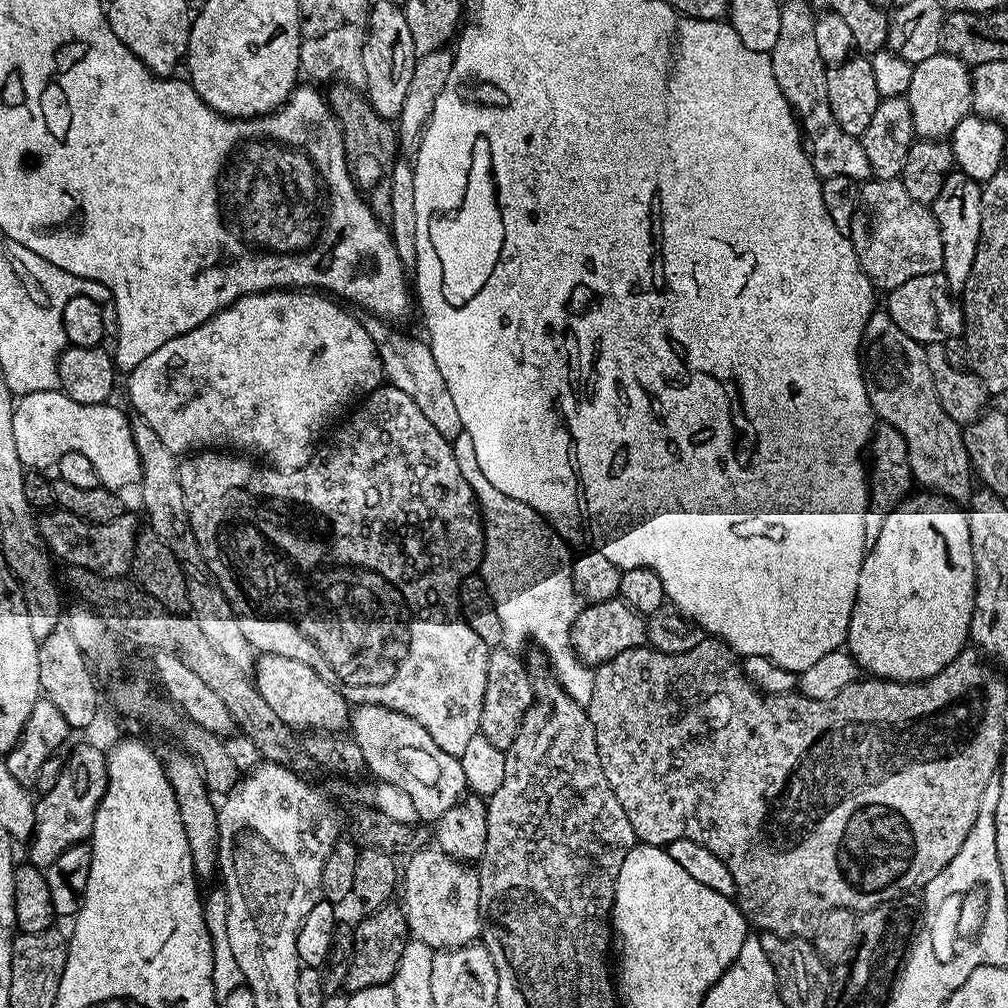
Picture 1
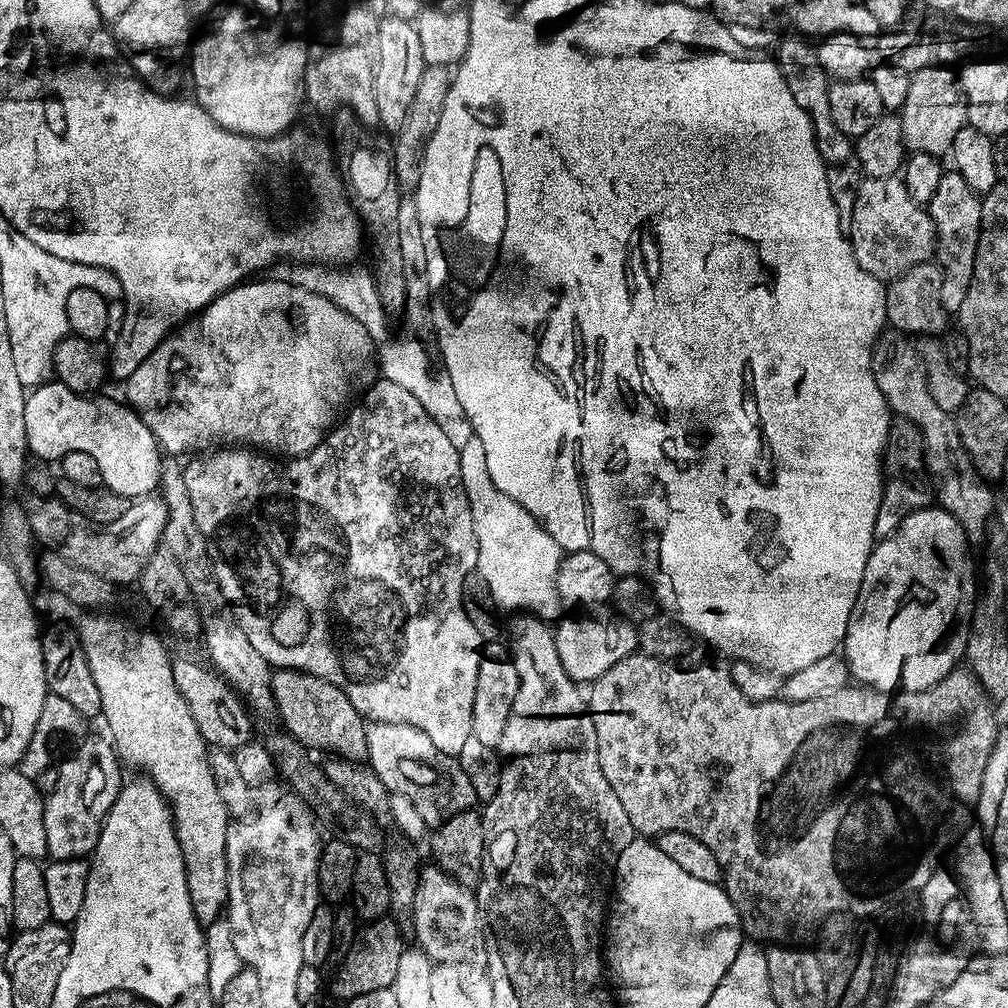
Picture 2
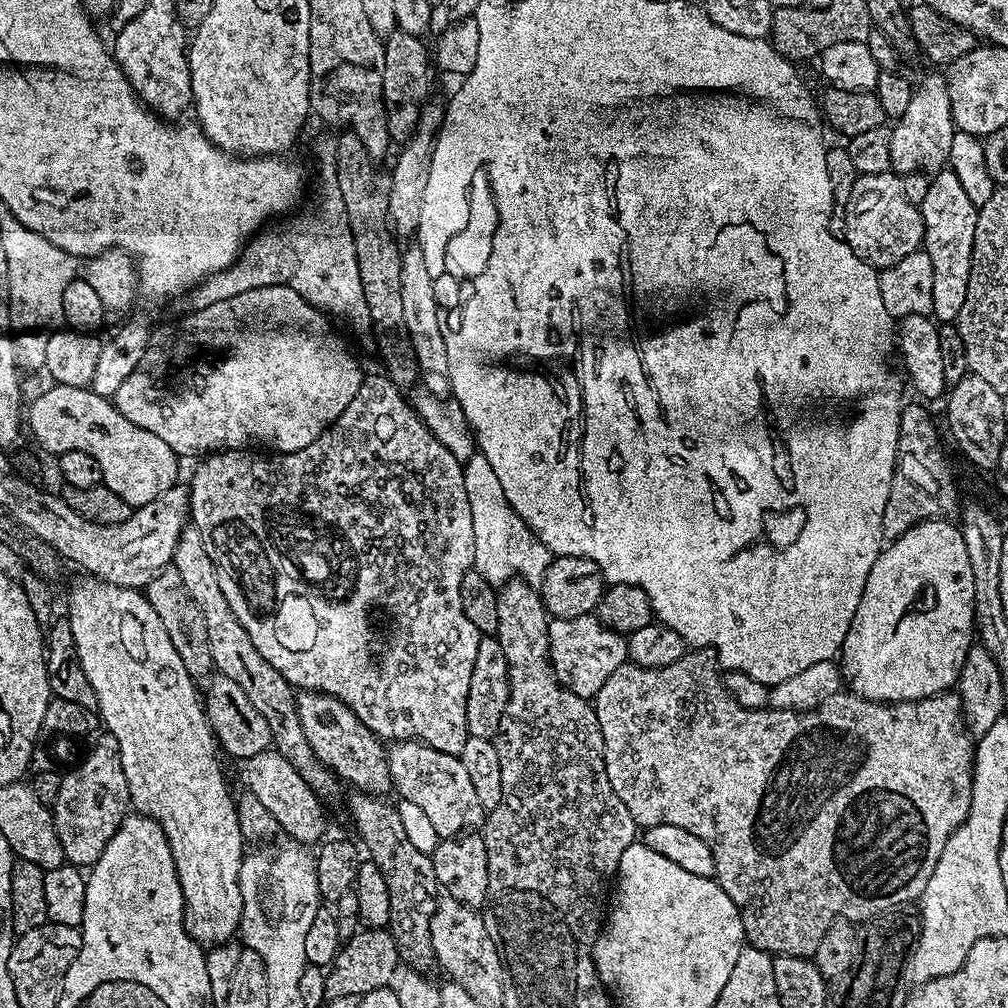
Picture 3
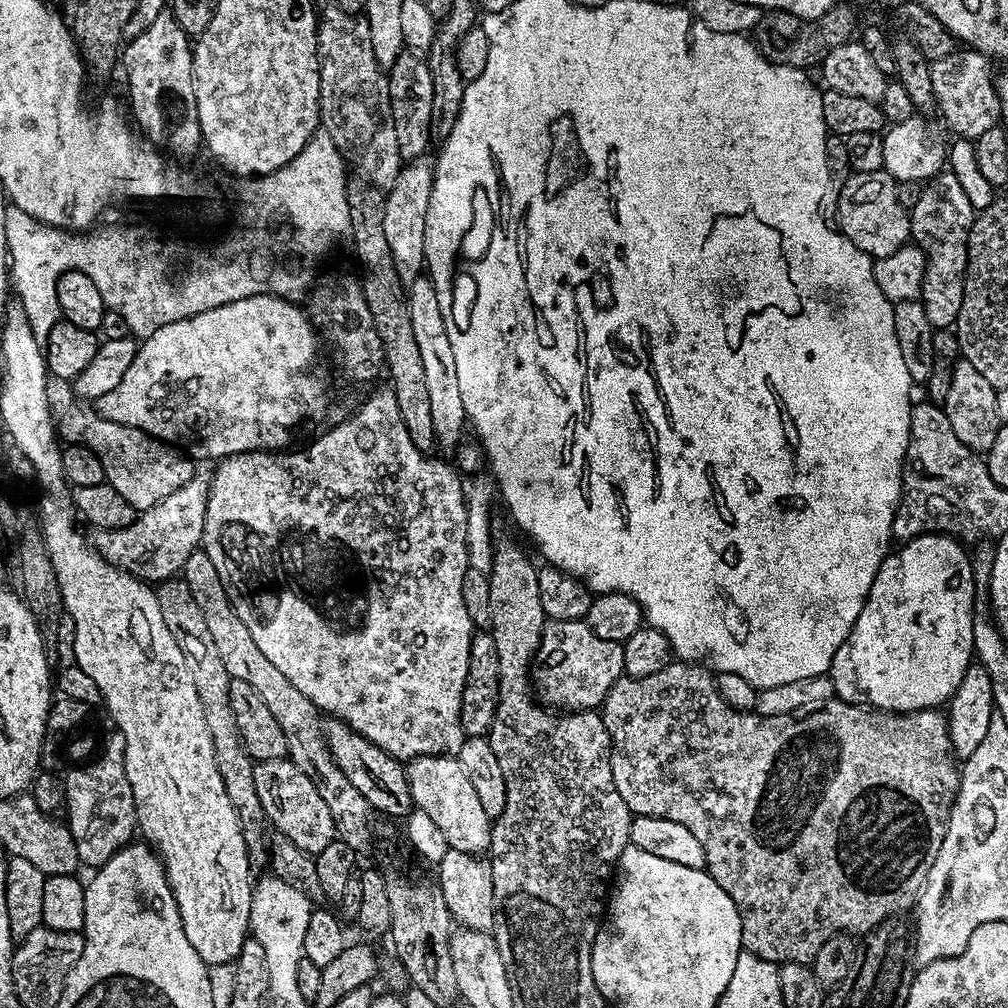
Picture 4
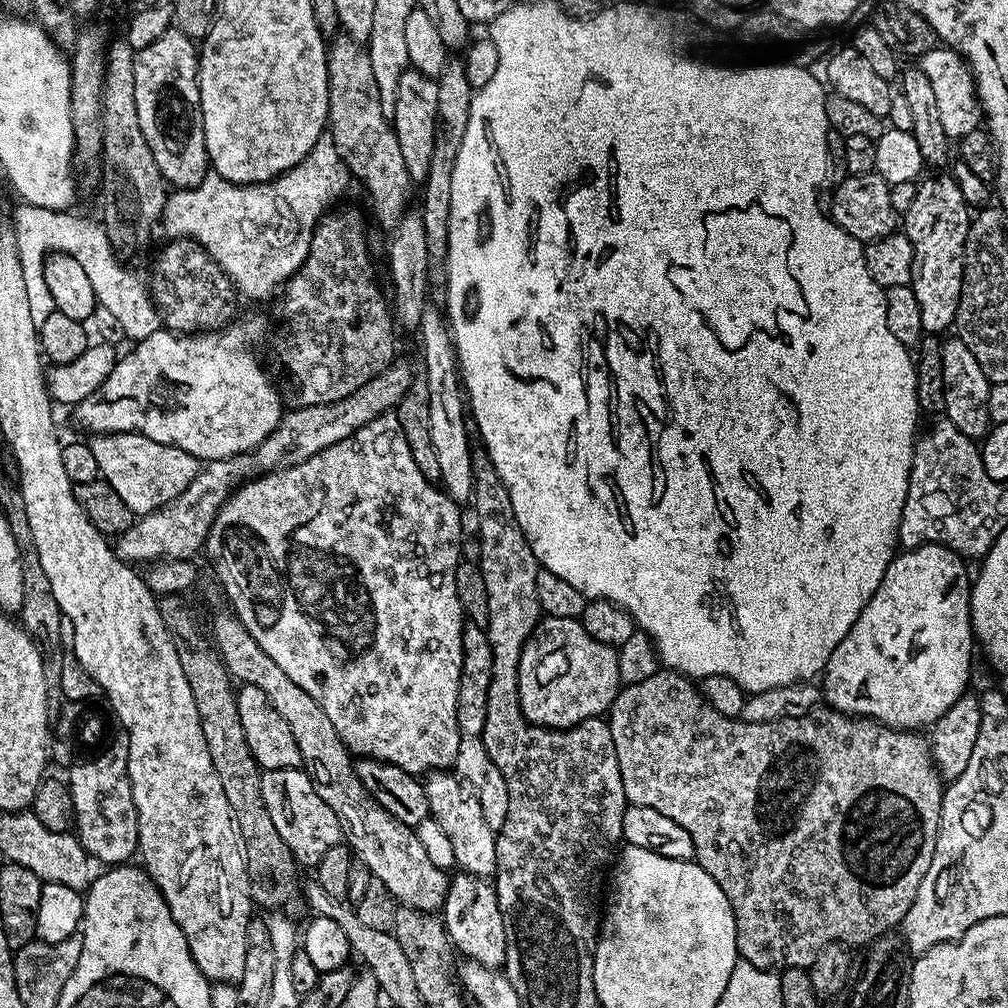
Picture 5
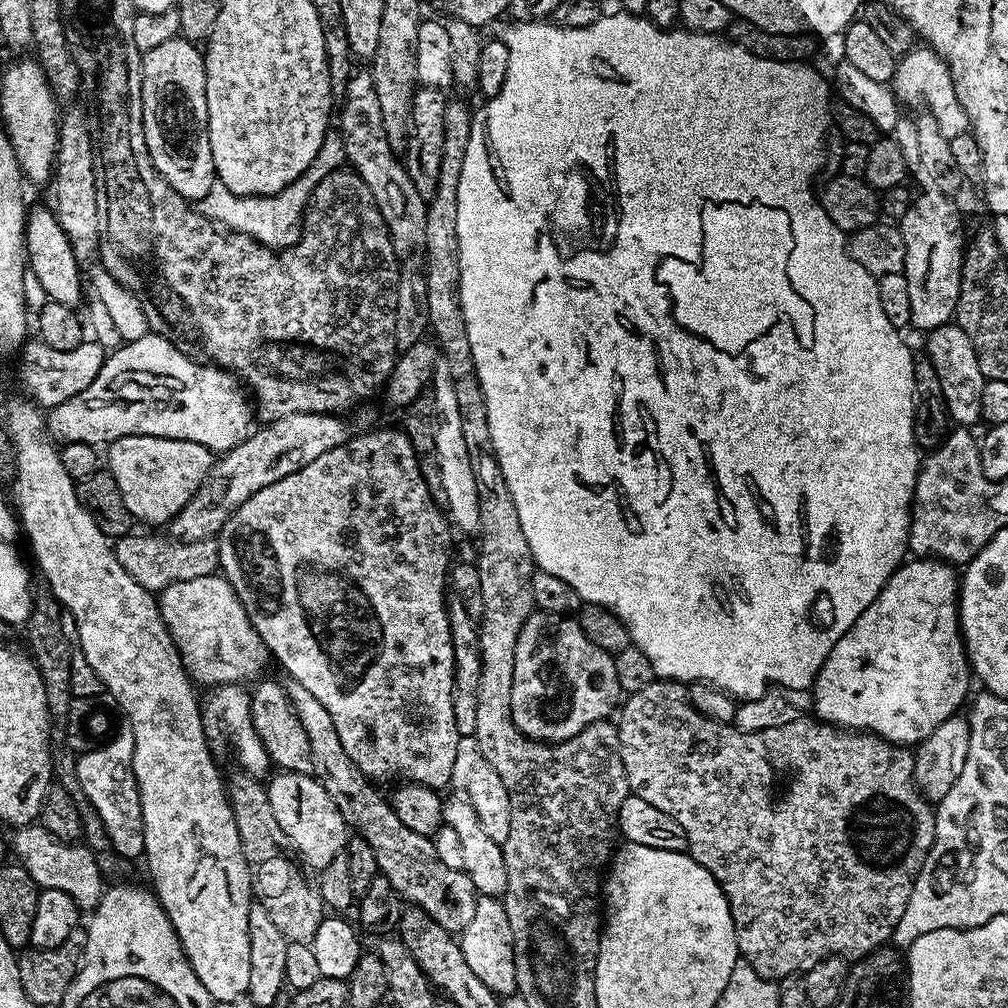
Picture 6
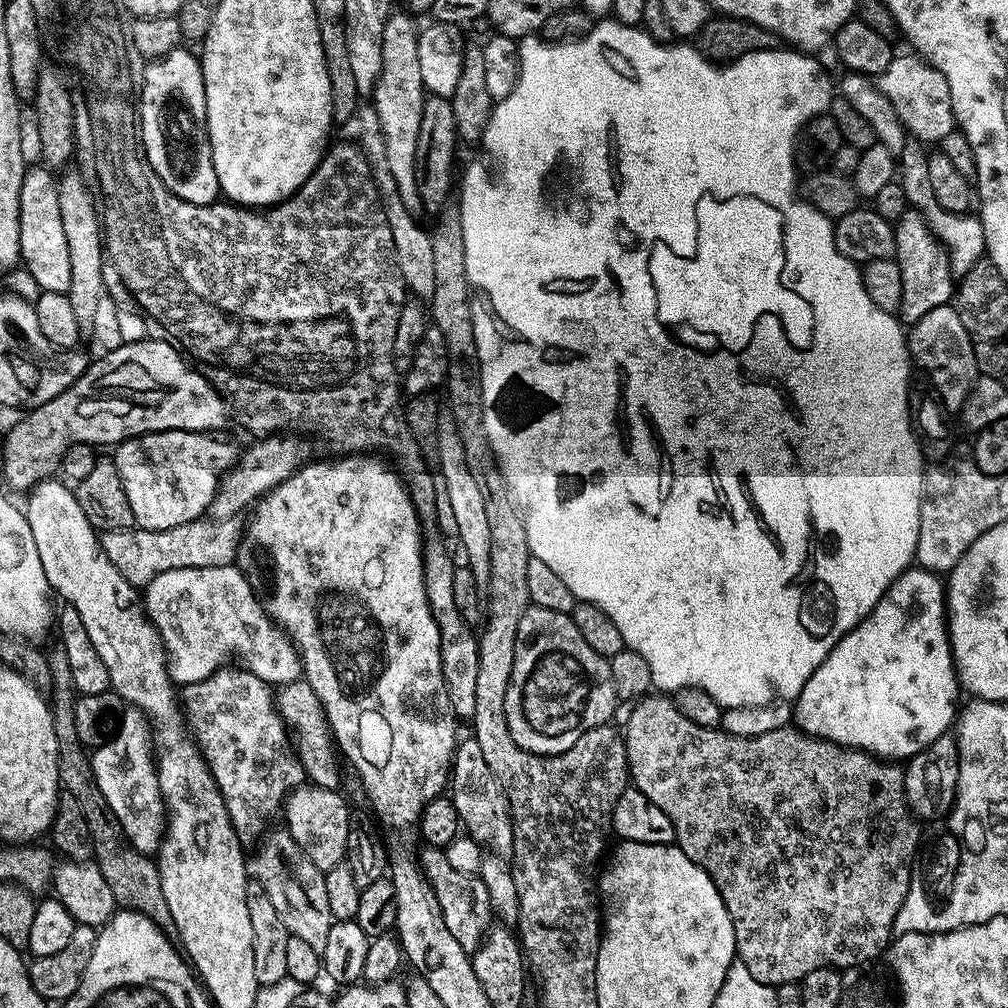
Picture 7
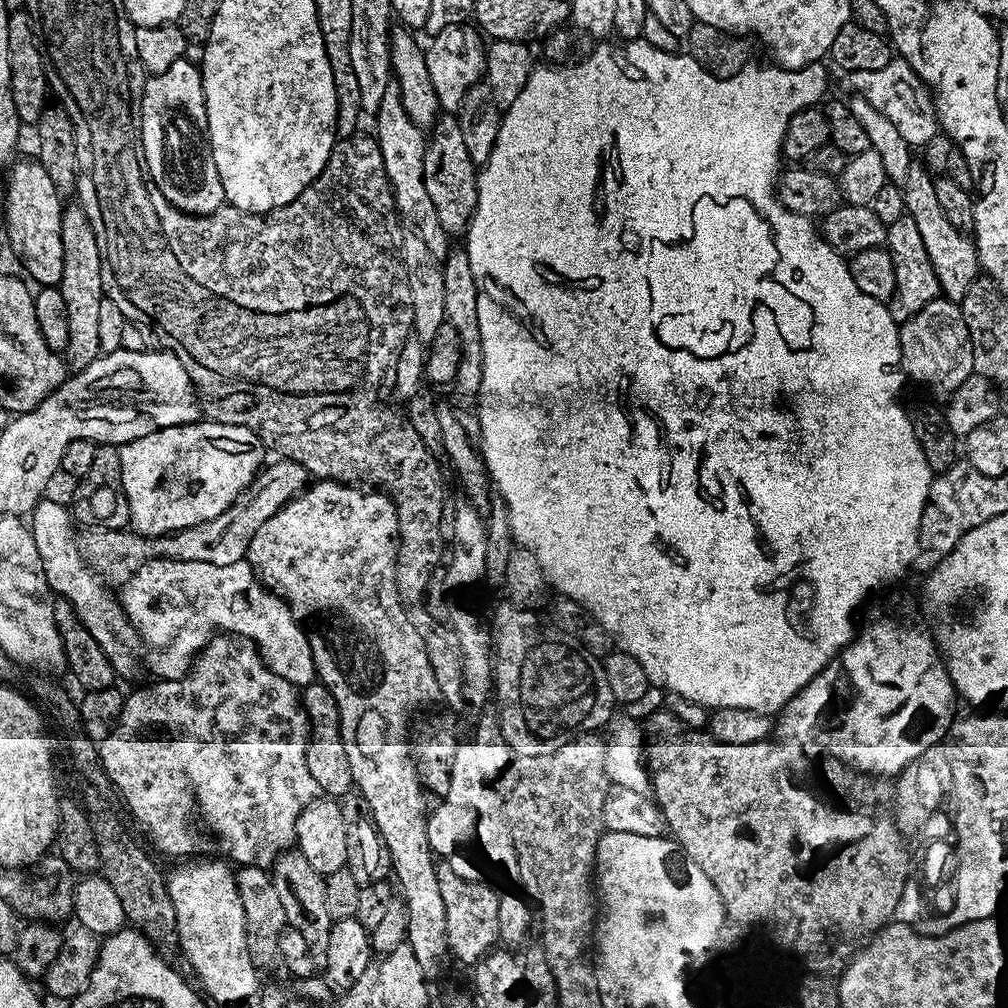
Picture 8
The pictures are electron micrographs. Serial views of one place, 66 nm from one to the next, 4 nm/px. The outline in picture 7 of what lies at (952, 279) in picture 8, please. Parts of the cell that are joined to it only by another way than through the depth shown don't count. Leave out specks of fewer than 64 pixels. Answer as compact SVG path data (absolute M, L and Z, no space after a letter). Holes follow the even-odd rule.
M907 137L902 150L898 153L898 183L905 191L906 200L913 211L920 212L924 221L931 228L940 243L945 246L951 272L955 279L960 279L974 266L974 262L983 259L985 255L985 231L982 230L979 215L965 213L956 215L948 210L943 210L938 203L931 187L929 153L923 141L916 137Z

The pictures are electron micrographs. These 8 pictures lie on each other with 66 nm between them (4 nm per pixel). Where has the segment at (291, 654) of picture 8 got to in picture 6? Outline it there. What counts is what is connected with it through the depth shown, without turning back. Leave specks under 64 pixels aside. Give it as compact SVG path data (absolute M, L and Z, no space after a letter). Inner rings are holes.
M224 575L174 582L159 593L158 603L160 616L180 651L184 670L197 685L240 684L244 679L255 681L259 672L270 664L268 647L250 622L234 586L230 586Z

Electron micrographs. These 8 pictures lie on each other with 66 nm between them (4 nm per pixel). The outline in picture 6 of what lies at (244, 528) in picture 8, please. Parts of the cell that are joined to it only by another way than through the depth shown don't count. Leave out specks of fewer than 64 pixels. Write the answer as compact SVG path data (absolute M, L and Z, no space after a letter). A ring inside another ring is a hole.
M136 535L121 536L115 541L116 557L118 562L122 562L122 570L126 570L126 574L130 574L130 578L134 578L134 582L138 582L138 586L142 586L150 593L159 594L163 592L166 586L170 586L174 582L188 582L190 578L210 576L219 569L220 546L215 539L177 540L169 538L167 535L165 535L166 537Z

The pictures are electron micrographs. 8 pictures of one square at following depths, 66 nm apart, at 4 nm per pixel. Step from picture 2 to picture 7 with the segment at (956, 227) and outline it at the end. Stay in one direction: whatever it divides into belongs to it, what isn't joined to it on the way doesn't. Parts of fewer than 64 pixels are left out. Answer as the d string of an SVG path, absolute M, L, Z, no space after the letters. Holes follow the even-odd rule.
M909 210L902 218L895 221L896 243L895 262L898 270L902 270L902 302L898 319L901 325L911 326L918 318L930 314L930 310L938 310L938 306L949 303L954 296L954 277L951 272L945 246L937 240L930 226L924 221L920 212Z

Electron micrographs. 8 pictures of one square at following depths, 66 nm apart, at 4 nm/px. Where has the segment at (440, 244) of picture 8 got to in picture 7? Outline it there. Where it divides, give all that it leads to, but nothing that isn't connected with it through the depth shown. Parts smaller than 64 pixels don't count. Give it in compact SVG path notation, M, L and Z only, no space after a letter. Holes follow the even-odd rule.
M396 10L388 17L386 30L382 30L382 74L378 74L376 85L372 87L370 103L378 114L378 126L382 126L382 138L386 146L386 166L396 182L396 195L413 214L421 211L418 182L416 181L416 154L418 152L418 126L422 126L422 106L426 99L422 70L418 70L418 27L407 11Z

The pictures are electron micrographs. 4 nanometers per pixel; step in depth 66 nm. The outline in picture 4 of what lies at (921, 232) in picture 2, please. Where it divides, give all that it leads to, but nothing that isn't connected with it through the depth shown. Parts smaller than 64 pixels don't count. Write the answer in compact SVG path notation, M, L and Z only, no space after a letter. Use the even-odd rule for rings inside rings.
M886 171L852 172L843 184L839 185L836 196L836 220L839 231L845 238L854 242L866 255L880 259L886 254L894 254L904 244L909 243L912 235L912 218L909 209L902 206L898 200L898 182Z

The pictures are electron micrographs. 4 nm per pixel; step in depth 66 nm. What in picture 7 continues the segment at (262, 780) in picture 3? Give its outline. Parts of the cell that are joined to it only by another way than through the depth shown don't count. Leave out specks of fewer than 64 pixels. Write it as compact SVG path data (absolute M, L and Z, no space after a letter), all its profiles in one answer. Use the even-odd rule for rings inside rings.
M302 784L291 789L282 804L282 814L286 816L286 830L291 834L294 841L299 842L300 848L306 854L314 866L325 872L334 866L343 863L347 855L349 830L352 827L352 821L348 810L345 806L346 802L339 791L331 788L318 788L313 784Z

